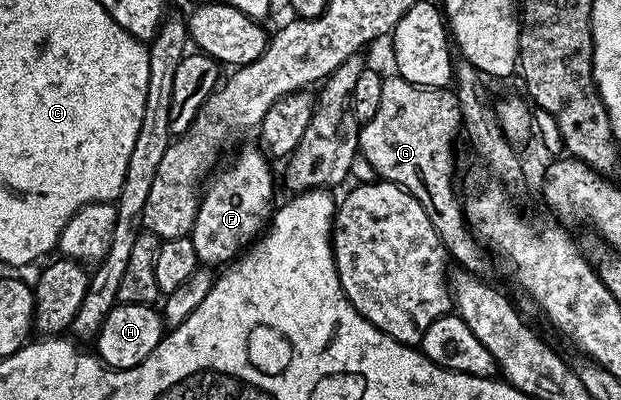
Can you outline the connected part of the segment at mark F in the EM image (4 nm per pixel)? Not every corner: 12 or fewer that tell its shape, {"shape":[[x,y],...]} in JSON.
{"shape":[[246,146],[205,183],[188,235],[233,263],[276,209],[271,159]]}

